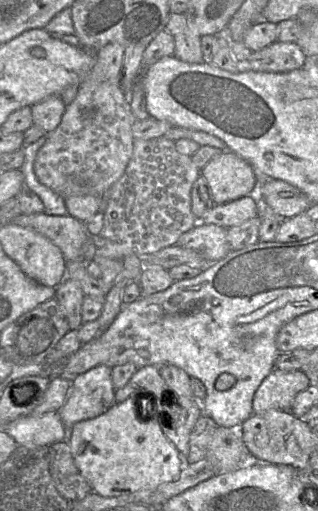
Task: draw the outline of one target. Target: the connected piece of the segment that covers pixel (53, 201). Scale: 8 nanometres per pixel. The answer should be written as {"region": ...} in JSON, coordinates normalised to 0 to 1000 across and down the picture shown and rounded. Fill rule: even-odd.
{"region":[[[138,262],[138,266],[123,270],[113,278],[88,286],[72,286],[69,294],[75,295],[79,311],[63,333],[75,341],[85,366],[135,395],[142,403],[138,417],[167,423],[198,423],[214,419],[201,387],[126,358],[107,335],[113,303],[123,292],[138,284],[145,272],[148,264]]]}

